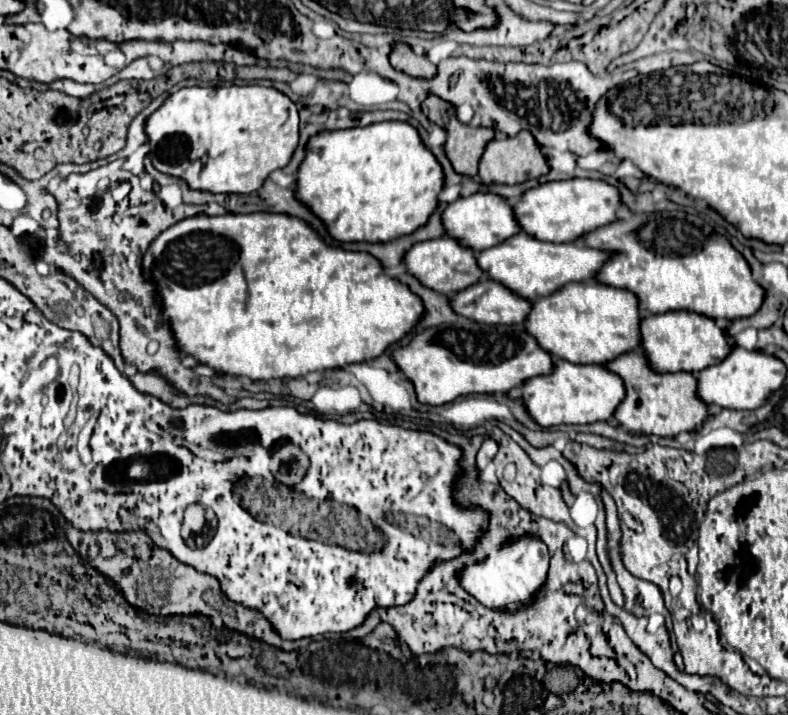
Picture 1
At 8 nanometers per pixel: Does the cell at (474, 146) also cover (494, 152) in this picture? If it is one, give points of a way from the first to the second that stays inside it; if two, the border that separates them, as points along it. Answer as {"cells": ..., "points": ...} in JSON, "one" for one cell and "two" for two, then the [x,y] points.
{"cells":"two","points":[[477,175],[478,162],[480,161],[482,154],[484,153],[484,148],[486,147],[486,144],[488,144],[488,142],[491,142],[493,140]]}

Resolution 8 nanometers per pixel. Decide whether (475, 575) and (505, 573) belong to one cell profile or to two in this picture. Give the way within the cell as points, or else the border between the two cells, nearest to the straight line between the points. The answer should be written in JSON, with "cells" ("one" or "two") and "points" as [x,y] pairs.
{"cells":"one","points":[[490,574]]}

